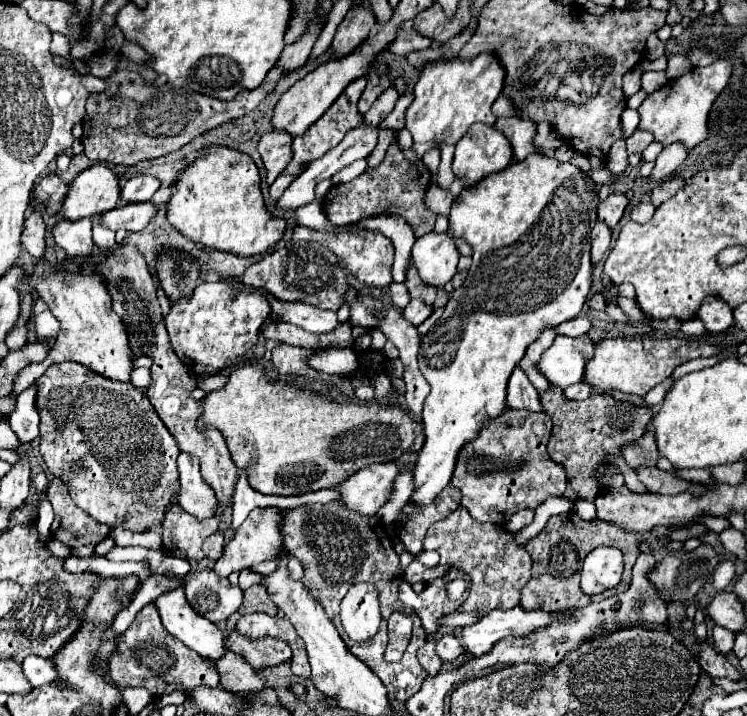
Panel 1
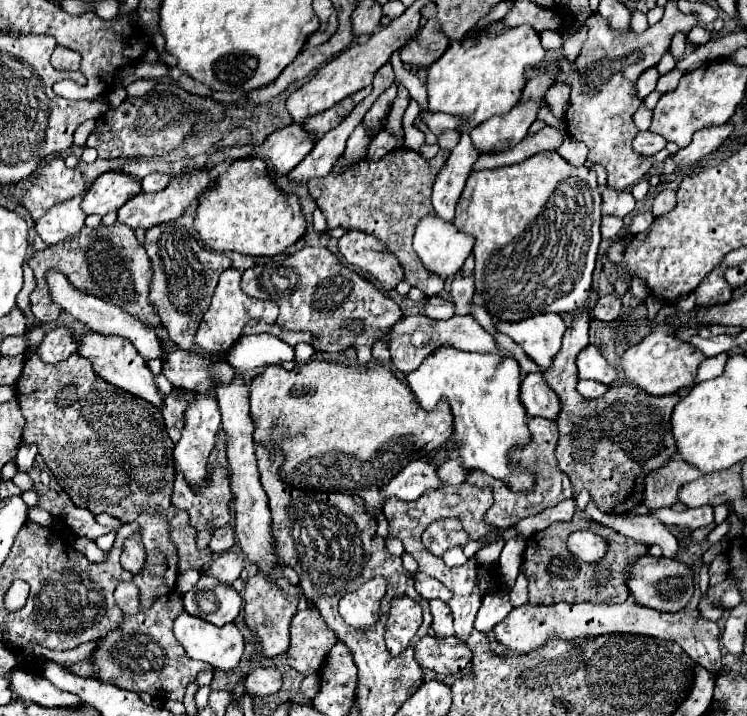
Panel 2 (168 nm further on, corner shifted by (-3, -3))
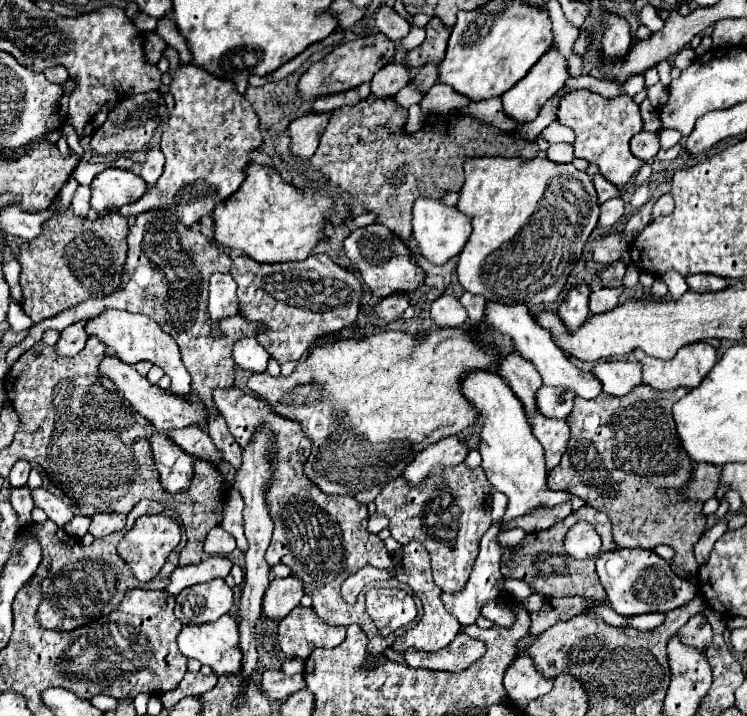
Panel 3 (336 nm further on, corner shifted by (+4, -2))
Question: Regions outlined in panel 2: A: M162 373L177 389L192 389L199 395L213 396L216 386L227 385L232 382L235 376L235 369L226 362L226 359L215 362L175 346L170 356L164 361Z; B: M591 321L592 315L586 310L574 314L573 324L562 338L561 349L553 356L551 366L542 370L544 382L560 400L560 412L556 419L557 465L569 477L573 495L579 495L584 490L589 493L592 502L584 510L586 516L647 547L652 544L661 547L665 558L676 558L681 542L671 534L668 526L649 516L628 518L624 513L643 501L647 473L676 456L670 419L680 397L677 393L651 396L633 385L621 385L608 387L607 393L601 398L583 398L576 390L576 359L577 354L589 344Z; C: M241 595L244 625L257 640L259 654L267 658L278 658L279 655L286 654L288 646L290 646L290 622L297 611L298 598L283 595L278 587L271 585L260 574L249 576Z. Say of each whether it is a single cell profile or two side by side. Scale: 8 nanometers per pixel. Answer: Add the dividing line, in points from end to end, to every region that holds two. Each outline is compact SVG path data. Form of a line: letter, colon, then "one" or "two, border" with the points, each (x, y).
A: one
B: two, border (592, 502), (606, 513), (623, 515)
C: one

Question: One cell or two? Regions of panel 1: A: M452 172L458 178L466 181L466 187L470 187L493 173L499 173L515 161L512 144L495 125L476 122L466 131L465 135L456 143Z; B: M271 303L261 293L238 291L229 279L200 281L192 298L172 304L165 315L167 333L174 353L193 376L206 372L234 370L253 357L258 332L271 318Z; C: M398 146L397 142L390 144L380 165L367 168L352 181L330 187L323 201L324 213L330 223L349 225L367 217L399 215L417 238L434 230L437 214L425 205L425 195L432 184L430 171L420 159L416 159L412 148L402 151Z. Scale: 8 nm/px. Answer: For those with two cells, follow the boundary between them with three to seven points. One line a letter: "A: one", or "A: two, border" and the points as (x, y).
A: one
B: one
C: one

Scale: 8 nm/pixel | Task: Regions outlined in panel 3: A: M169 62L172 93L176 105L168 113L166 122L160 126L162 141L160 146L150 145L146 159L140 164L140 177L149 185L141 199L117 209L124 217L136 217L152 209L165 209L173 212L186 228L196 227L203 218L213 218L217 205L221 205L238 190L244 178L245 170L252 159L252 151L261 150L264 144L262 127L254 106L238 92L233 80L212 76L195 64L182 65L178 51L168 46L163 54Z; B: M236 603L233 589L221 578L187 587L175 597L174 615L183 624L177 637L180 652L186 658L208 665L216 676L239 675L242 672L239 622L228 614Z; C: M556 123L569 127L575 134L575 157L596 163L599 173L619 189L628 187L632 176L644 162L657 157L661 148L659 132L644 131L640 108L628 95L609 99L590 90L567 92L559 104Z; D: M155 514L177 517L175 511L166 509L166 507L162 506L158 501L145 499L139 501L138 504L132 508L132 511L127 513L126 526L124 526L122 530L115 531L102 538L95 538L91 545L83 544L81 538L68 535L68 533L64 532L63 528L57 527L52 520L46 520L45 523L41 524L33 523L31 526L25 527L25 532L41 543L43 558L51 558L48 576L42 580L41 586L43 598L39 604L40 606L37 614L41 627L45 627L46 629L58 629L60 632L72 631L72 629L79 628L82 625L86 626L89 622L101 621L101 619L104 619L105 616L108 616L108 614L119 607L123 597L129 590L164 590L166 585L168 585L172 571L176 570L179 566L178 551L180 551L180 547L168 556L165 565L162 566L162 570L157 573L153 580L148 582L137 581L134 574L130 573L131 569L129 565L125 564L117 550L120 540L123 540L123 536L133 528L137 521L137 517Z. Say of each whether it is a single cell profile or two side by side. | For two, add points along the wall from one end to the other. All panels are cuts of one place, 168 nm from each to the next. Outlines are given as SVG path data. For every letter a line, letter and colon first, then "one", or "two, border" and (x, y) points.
A: two, border (159, 147), (164, 156), (163, 171), (157, 180), (149, 186)
B: two, border (227, 614), (223, 614), (213, 621), (183, 625)
C: two, border (643, 130), (640, 130), (629, 141), (630, 151), (643, 162)
D: one

